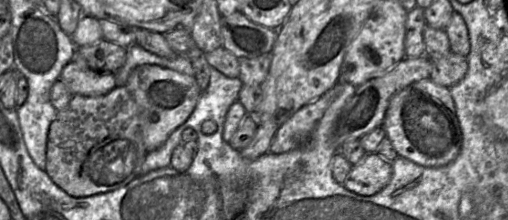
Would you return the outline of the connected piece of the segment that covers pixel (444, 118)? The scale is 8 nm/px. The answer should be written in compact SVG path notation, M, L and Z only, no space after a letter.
M430 78L415 82L394 94L381 127L398 156L423 167L448 165L461 150L462 133L450 88L438 85Z

